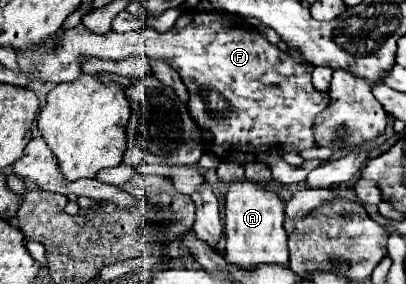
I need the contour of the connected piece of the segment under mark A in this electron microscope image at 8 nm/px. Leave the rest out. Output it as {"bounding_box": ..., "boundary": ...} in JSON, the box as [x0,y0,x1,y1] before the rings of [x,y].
{"bounding_box":[224,180,288,268],"boundary":[[[242,180],[232,182],[226,194],[224,208],[224,256],[228,262],[244,268],[256,268],[256,264],[284,264],[288,266],[288,246],[284,232],[284,202],[276,192],[264,190],[260,184]]]}

